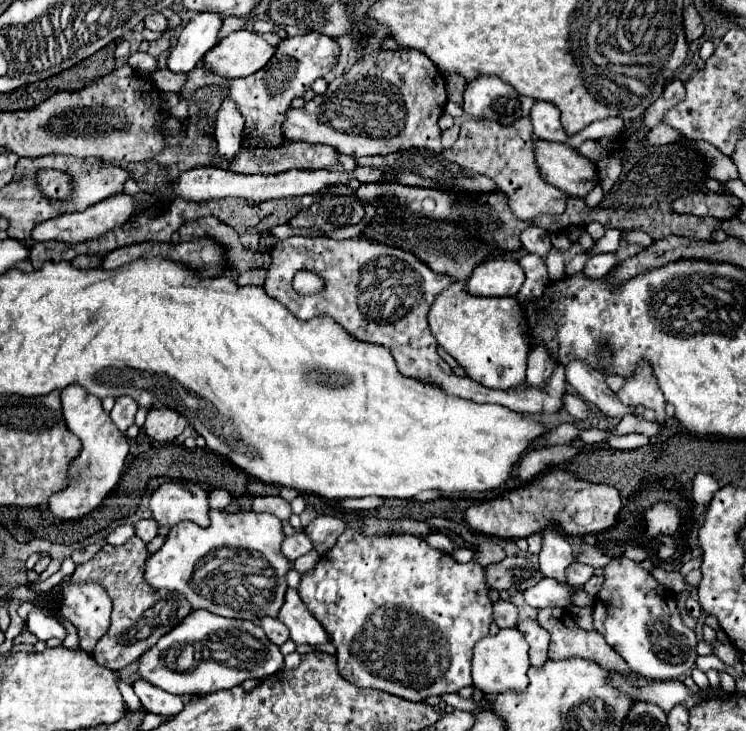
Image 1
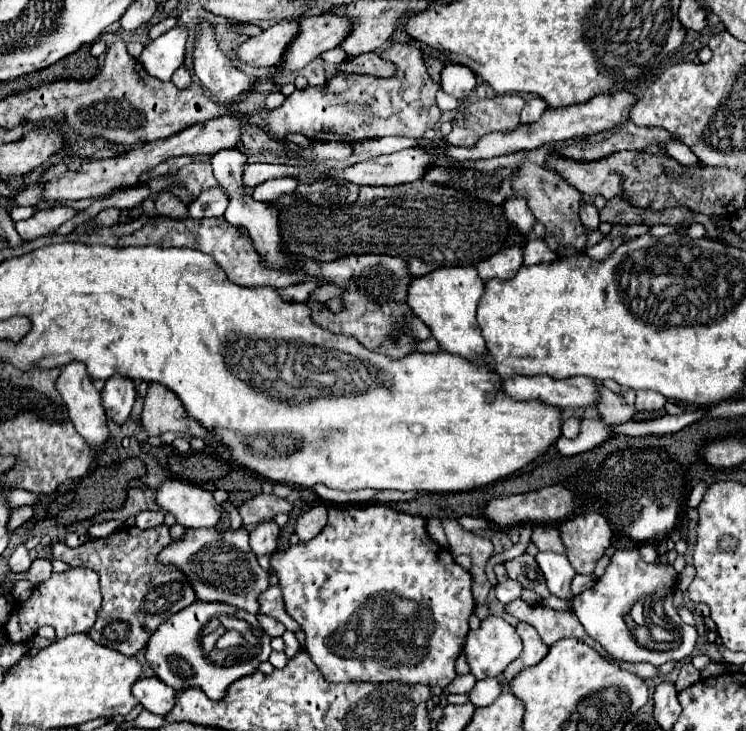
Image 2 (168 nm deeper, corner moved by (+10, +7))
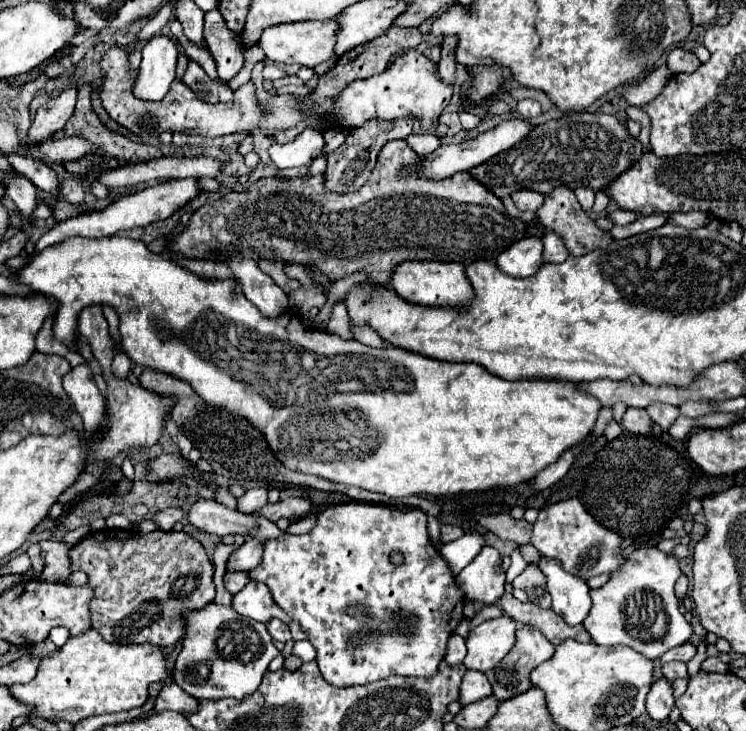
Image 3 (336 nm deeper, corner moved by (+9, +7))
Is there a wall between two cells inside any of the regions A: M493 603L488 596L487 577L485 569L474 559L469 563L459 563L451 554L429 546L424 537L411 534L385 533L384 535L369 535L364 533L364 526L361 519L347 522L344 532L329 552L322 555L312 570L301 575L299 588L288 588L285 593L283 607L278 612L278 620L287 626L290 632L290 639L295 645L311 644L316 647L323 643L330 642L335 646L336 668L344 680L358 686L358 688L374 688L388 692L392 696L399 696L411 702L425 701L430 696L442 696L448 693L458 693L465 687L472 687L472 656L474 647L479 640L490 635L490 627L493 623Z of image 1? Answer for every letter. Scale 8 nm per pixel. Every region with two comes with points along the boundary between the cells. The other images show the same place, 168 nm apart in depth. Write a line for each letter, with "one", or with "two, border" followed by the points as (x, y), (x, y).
A: two, border (297, 590), (299, 598), (322, 627), (330, 641)

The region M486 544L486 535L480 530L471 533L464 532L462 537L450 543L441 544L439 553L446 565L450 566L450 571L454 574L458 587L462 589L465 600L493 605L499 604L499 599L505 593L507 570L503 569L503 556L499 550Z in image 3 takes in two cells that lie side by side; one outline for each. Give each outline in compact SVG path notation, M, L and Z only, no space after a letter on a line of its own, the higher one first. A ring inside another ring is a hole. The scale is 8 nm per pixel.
M480 530L471 533L464 532L462 537L450 541L450 543L441 544L439 553L446 565L450 566L452 574L457 576L464 567L474 561L486 544L486 535Z
M493 546L482 548L474 561L455 576L465 600L480 601L485 605L499 604L505 593L507 570L503 569L503 556Z

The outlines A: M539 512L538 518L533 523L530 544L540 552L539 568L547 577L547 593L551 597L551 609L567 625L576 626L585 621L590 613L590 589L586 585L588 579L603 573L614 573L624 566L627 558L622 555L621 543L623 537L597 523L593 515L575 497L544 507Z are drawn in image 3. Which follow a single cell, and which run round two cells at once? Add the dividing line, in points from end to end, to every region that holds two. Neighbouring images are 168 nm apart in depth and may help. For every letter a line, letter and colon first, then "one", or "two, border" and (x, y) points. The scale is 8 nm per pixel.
A: two, border (541, 556), (545, 555), (555, 559), (568, 572), (578, 576), (585, 582)

